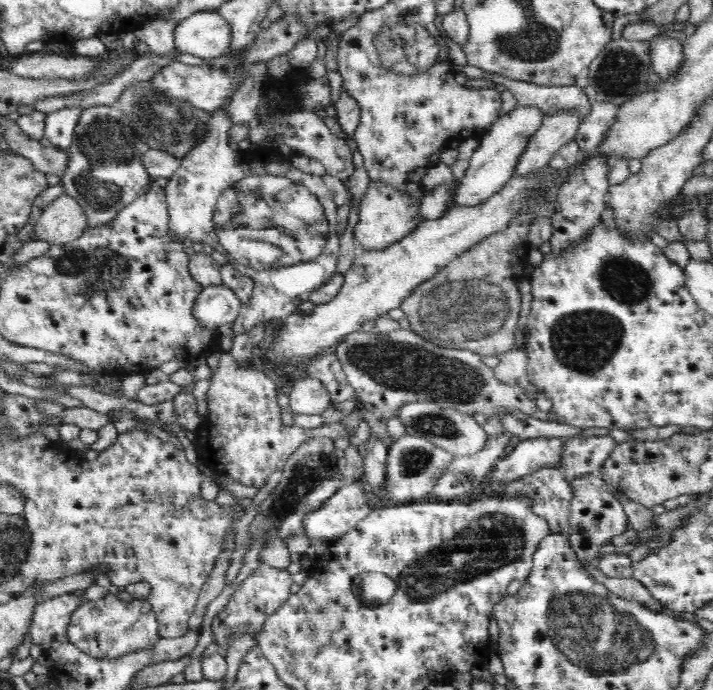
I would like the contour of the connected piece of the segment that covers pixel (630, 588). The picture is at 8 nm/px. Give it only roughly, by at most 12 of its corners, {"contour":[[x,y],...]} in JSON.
{"contour":[[582,563],[616,596],[642,603],[660,613],[667,607],[633,576],[610,578]]}

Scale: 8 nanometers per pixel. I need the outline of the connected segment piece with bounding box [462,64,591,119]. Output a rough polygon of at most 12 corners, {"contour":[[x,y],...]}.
{"contour":[[469,64],[469,80],[491,80],[510,91],[518,105],[542,115],[577,107],[590,114],[586,93],[578,85],[542,86],[512,80]]}

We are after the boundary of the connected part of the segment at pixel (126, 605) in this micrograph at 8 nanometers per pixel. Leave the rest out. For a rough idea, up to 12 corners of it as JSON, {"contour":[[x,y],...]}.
{"contour":[[109,593],[72,613],[67,635],[99,658],[153,648],[147,599]]}

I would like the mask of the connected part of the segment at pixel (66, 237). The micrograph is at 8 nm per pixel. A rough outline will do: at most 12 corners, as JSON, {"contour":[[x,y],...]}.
{"contour":[[64,193],[48,203],[34,228],[41,243],[82,236],[78,201]]}

